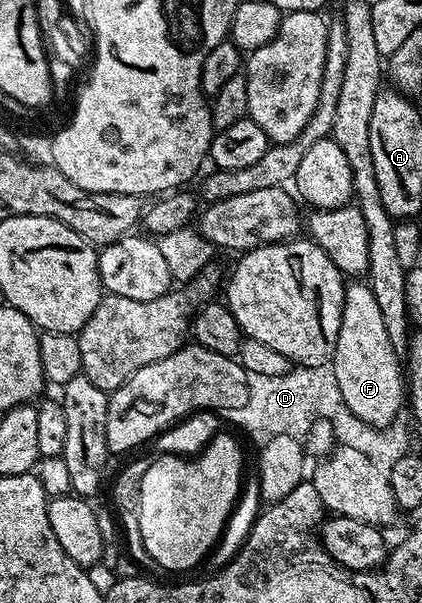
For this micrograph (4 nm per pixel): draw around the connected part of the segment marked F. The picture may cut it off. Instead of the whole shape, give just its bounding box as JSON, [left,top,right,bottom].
[333,283,405,427]

